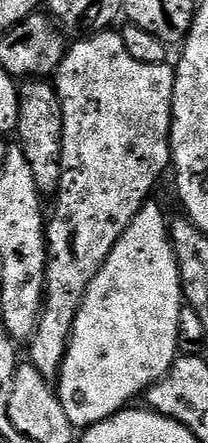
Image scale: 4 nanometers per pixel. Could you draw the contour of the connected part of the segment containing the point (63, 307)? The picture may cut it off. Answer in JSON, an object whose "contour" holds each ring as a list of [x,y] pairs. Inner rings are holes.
{"contour":[[[108,31],[105,33],[92,33],[68,48],[53,77],[53,84],[61,99],[61,111],[63,112],[63,146],[61,147],[61,183],[59,192],[54,198],[55,210],[50,210],[49,220],[47,221],[47,278],[45,279],[45,289],[43,290],[43,309],[39,312],[39,322],[35,325],[35,334],[31,336],[29,344],[26,346],[29,356],[29,364],[37,367],[45,380],[52,383],[58,382],[59,372],[65,363],[67,348],[71,342],[71,332],[73,323],[77,319],[77,311],[85,299],[87,289],[93,283],[97,271],[105,263],[105,259],[113,251],[113,247],[125,235],[129,223],[141,212],[144,205],[148,204],[151,192],[155,189],[155,184],[159,181],[159,176],[163,172],[172,168],[171,163],[171,116],[173,115],[173,87],[175,86],[175,71],[170,64],[154,65],[153,63],[141,63],[138,59],[133,59],[129,51],[125,51],[123,34],[119,31]]]}

